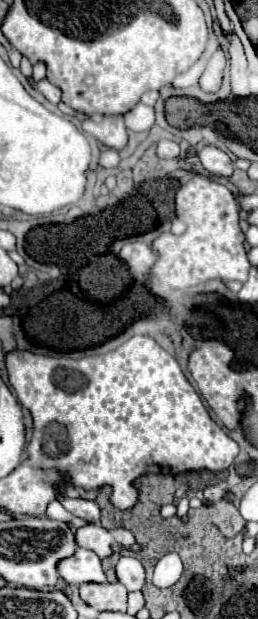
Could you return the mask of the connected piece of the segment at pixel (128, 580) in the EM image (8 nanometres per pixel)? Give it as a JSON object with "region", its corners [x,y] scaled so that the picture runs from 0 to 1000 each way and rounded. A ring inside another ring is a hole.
{"region":[[[473,897],[450,913],[450,932],[496,955],[535,955],[558,945],[558,916],[527,900]]]}

